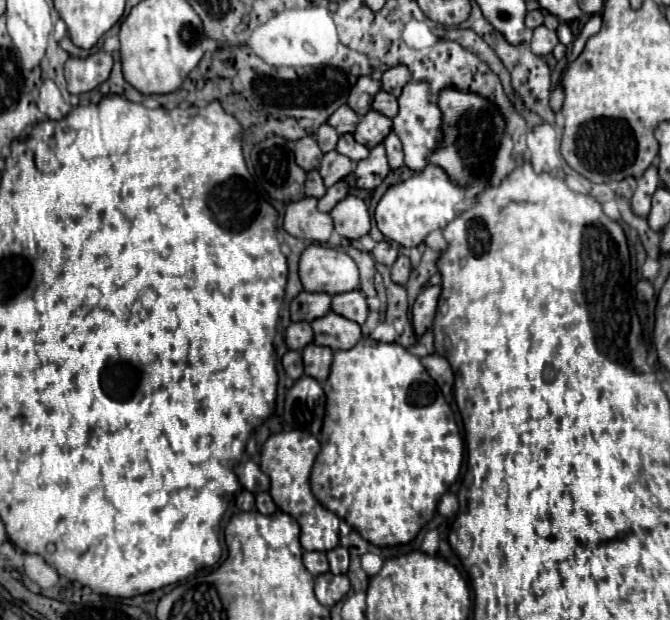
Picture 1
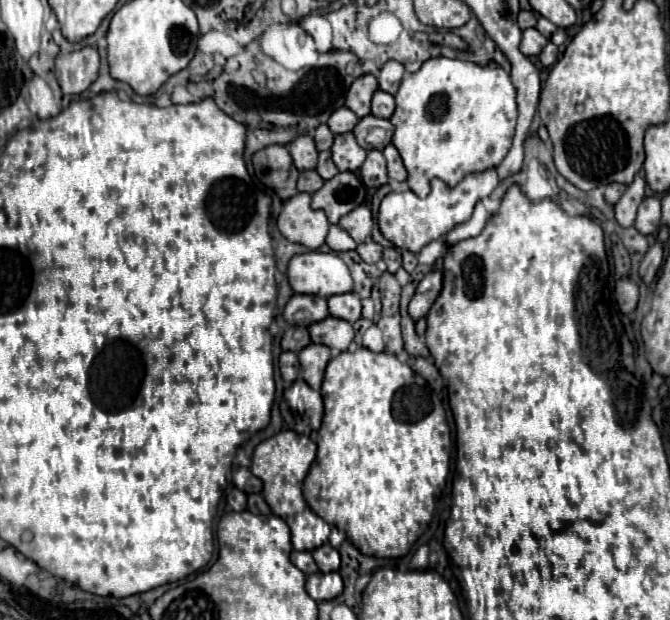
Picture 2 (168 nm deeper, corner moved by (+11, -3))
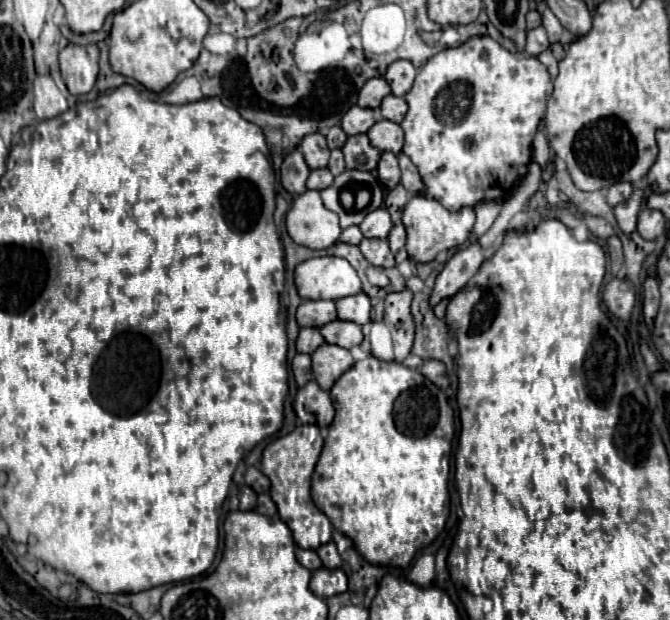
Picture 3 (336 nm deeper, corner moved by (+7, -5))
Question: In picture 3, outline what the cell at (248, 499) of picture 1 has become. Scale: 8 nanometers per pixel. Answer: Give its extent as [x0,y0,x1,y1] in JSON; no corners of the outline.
[239,488,257,510]

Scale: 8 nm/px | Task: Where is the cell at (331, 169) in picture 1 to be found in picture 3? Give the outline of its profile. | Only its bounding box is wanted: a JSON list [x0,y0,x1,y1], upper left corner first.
[327,150,345,176]

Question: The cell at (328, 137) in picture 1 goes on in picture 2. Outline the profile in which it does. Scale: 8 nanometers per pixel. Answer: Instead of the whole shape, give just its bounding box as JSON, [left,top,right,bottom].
[313,124,333,152]

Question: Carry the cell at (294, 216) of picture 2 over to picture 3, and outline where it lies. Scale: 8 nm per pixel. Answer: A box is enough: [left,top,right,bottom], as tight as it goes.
[287,190,341,250]

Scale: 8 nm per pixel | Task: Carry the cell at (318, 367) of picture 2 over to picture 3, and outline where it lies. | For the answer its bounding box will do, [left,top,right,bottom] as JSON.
[311,344,355,392]

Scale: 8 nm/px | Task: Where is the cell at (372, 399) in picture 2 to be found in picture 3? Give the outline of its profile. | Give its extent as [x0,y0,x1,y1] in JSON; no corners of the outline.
[311,356,455,568]

